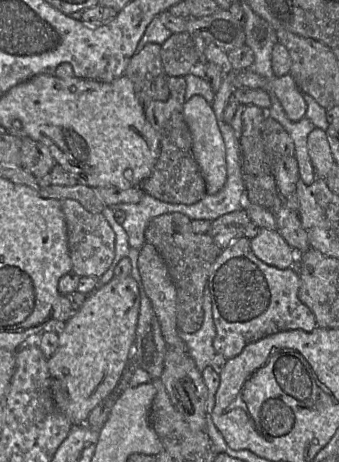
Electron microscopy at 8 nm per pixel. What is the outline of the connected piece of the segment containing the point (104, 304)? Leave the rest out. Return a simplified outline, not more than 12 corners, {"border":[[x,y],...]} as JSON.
{"border":[[114,276],[58,326],[48,358],[73,425],[117,389],[140,290]]}

